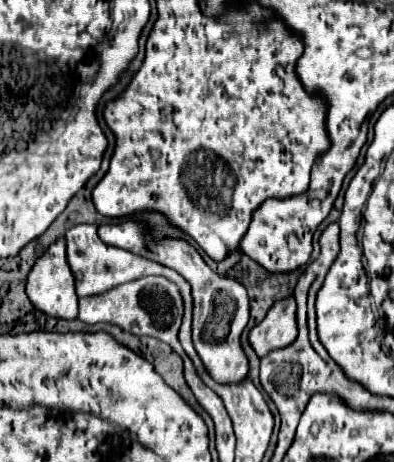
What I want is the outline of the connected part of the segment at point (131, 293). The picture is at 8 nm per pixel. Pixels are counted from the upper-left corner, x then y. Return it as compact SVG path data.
M143 277L141 281L131 281L129 285L119 285L113 293L101 293L101 297L85 297L79 301L79 319L83 323L113 323L119 325L123 331L133 335L149 335L179 353L177 331L183 317L183 301L179 295L177 285L173 285L165 277Z

